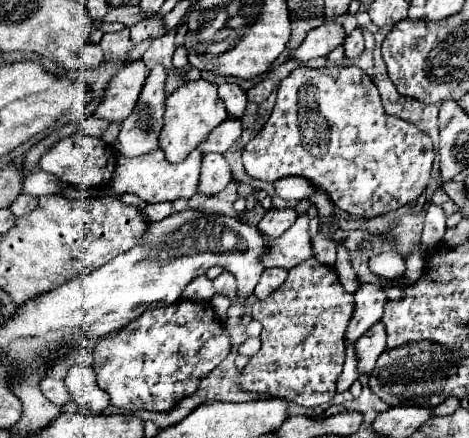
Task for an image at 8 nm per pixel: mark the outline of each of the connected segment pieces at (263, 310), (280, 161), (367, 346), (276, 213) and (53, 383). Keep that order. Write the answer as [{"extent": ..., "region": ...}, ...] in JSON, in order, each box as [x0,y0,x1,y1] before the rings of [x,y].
[{"extent":[240,259,354,407],"region":[[[306,259],[300,265],[288,271],[288,279],[270,293],[266,299],[258,299],[252,305],[252,317],[262,323],[262,347],[260,351],[248,361],[246,369],[242,371],[240,385],[246,391],[260,391],[270,393],[274,397],[284,397],[294,401],[302,407],[318,407],[332,401],[336,395],[336,379],[342,373],[344,365],[344,331],[354,311],[352,295],[346,293],[336,277],[334,267],[322,265],[316,259]]]},{"extent":[242,67,434,219],"region":[[[296,67],[286,79],[282,79],[272,115],[262,131],[244,147],[242,161],[246,173],[262,181],[274,183],[288,175],[306,177],[324,189],[340,209],[356,217],[372,219],[400,209],[424,193],[434,163],[434,145],[432,139],[414,125],[384,113],[376,85],[362,69]]]},{"extent":[356,321,386,373],"region":[[[378,321],[372,325],[370,331],[366,331],[356,343],[356,355],[358,355],[358,371],[360,373],[370,373],[378,361],[378,357],[386,351],[386,329],[384,323]]]},{"extent":[258,207,298,237],"region":[[[292,207],[268,209],[266,215],[262,217],[262,221],[258,223],[258,229],[262,229],[262,233],[266,233],[268,237],[280,237],[284,231],[288,231],[292,227],[296,217],[298,217],[298,213]]]},{"extent":[40,377,70,405],"region":[[[54,377],[42,379],[40,381],[40,391],[54,405],[66,405],[68,399],[70,399],[70,393],[68,393],[68,389],[66,389],[62,379],[54,379]]]}]

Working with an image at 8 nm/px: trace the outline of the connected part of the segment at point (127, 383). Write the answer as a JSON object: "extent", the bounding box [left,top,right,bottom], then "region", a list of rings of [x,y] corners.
{"extent":[94,303,230,411],"region":[[[174,303],[166,309],[152,309],[142,317],[134,319],[126,329],[110,333],[102,339],[102,345],[94,349],[94,371],[98,385],[110,393],[110,403],[124,411],[168,411],[174,403],[196,391],[198,379],[210,373],[220,361],[230,353],[230,337],[224,325],[214,317],[208,303],[202,305],[182,305]]]}

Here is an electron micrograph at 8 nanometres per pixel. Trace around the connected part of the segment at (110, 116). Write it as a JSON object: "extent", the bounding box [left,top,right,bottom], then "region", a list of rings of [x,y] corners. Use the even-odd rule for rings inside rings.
{"extent":[94,59,146,121],"region":[[[142,59],[126,61],[118,67],[114,77],[108,81],[106,93],[100,99],[94,117],[102,117],[108,121],[122,121],[126,119],[138,99],[138,93],[146,81],[146,63]]]}

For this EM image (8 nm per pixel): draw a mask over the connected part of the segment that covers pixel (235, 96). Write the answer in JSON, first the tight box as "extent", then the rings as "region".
{"extent":[218,85,246,119],"region":[[[220,85],[218,87],[218,95],[224,99],[224,103],[226,103],[226,111],[232,115],[232,117],[236,117],[236,119],[240,119],[242,117],[242,113],[244,113],[244,107],[246,107],[246,93],[238,87],[238,85]]]}

